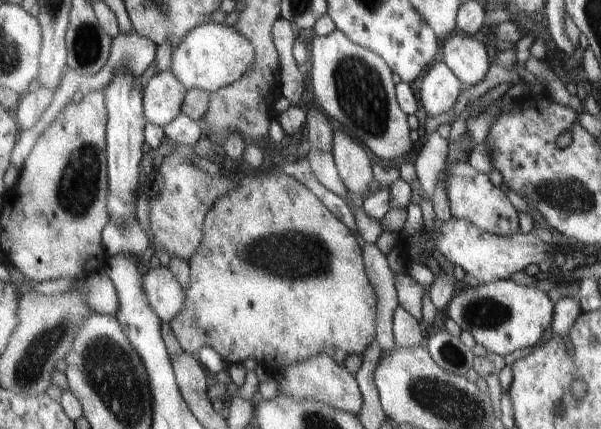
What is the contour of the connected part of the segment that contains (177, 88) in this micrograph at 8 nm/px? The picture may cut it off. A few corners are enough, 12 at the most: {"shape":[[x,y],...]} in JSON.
{"shape":[[173,71],[153,76],[146,119],[165,128],[184,113],[188,88]]}

